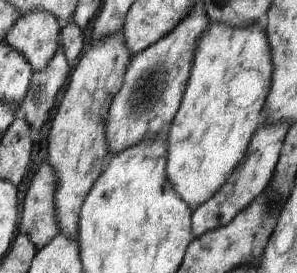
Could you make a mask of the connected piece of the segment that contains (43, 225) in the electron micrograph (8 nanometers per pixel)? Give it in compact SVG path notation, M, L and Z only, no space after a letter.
M49 164L41 165L23 199L18 233L27 234L37 251L49 245L59 231L54 208L56 177Z

